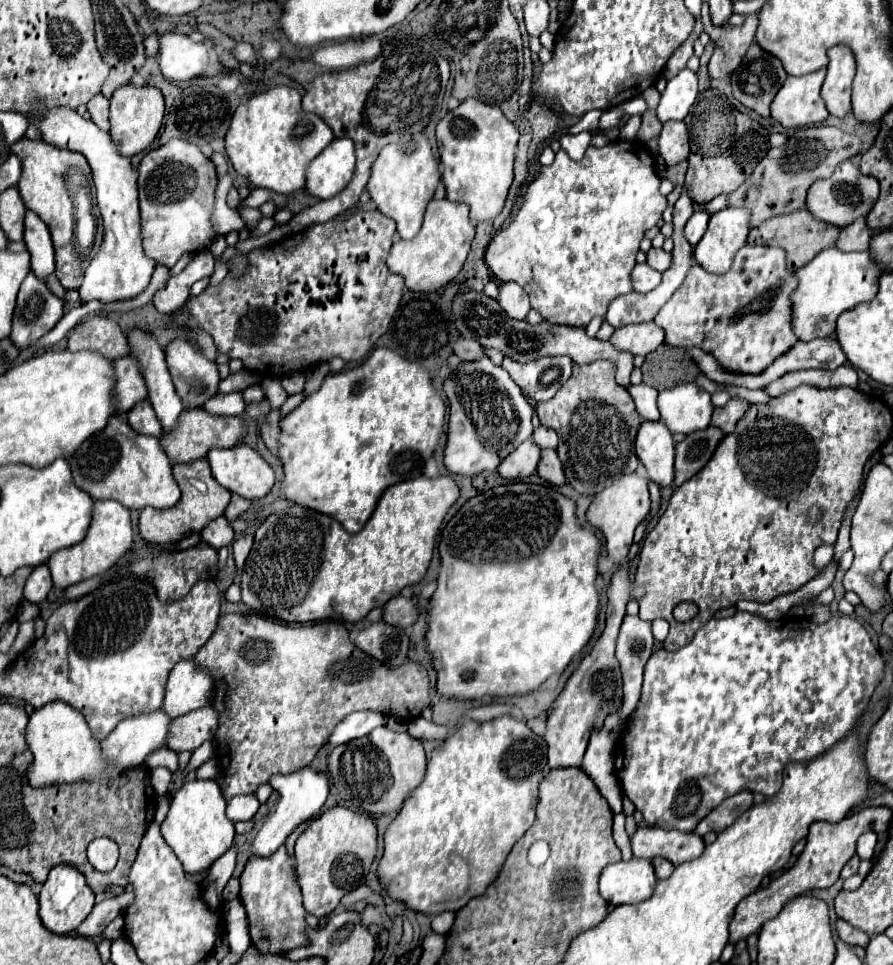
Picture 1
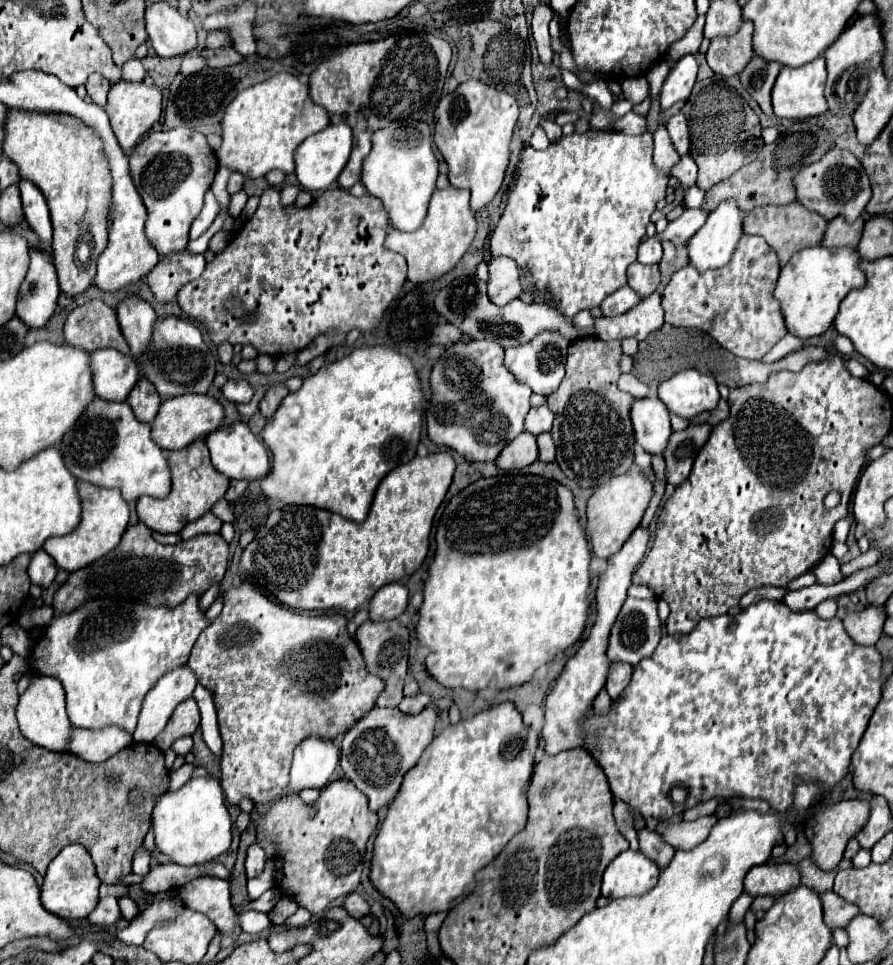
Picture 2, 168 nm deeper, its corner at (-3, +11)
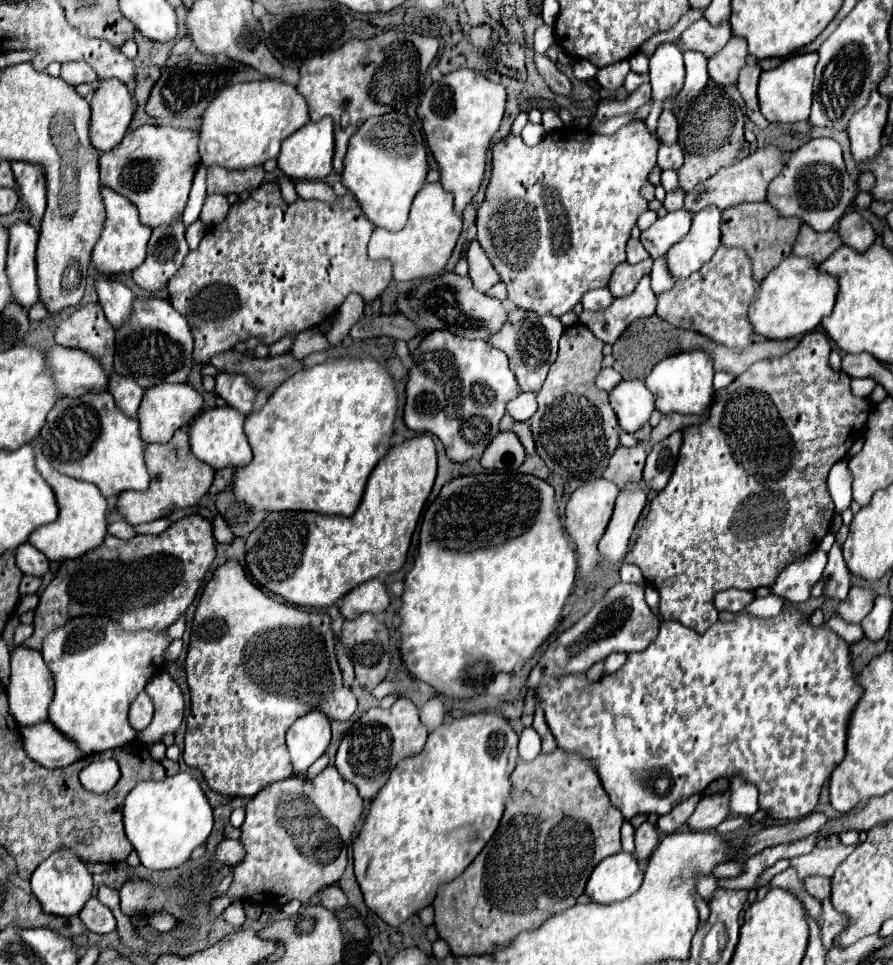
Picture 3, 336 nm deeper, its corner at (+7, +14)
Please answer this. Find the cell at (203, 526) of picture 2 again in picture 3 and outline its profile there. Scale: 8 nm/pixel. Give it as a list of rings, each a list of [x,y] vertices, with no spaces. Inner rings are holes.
[[[156,519],[156,521],[152,521],[152,523],[136,525],[136,527],[134,527],[134,531],[136,531],[138,535],[142,535],[142,533],[152,533],[152,535],[158,535],[158,533],[166,531],[170,525],[172,525],[172,523],[170,523],[168,519]]]

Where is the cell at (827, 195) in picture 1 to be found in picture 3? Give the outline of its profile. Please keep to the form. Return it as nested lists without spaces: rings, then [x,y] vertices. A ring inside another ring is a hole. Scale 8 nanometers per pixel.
[[[810,139],[800,149],[792,151],[780,175],[772,179],[772,183],[768,185],[766,201],[784,217],[798,217],[814,231],[828,231],[846,213],[856,193],[858,187],[846,173],[838,141]]]

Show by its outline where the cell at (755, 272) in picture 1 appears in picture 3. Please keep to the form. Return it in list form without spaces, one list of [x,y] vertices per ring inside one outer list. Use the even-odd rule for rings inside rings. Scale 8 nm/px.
[[[718,247],[714,257],[688,279],[678,279],[668,293],[658,295],[656,315],[664,321],[698,331],[720,345],[744,349],[756,341],[756,333],[748,321],[748,305],[754,299],[758,283],[752,277],[750,259],[742,249]]]

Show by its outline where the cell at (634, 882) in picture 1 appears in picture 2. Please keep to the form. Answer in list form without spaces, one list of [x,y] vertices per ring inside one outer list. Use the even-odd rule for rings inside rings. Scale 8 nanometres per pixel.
[[[626,850],[608,864],[602,880],[602,896],[642,896],[656,886],[658,876],[660,870],[650,858],[642,856],[640,852]]]

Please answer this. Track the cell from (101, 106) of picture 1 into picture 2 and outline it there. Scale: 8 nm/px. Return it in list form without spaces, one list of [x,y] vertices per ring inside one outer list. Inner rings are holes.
[[[98,72],[90,74],[86,80],[86,90],[88,90],[88,96],[92,98],[94,104],[106,106],[106,94],[110,90],[110,82],[102,74],[98,74]]]

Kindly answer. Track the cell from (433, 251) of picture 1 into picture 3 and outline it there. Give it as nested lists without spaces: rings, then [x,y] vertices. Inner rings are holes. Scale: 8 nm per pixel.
[[[440,181],[426,183],[416,193],[410,209],[410,219],[402,231],[392,233],[386,229],[374,229],[368,243],[368,257],[372,261],[388,259],[392,263],[392,275],[396,281],[412,281],[436,275],[446,267],[460,231],[462,231],[462,219],[454,213],[452,193],[444,191]]]

